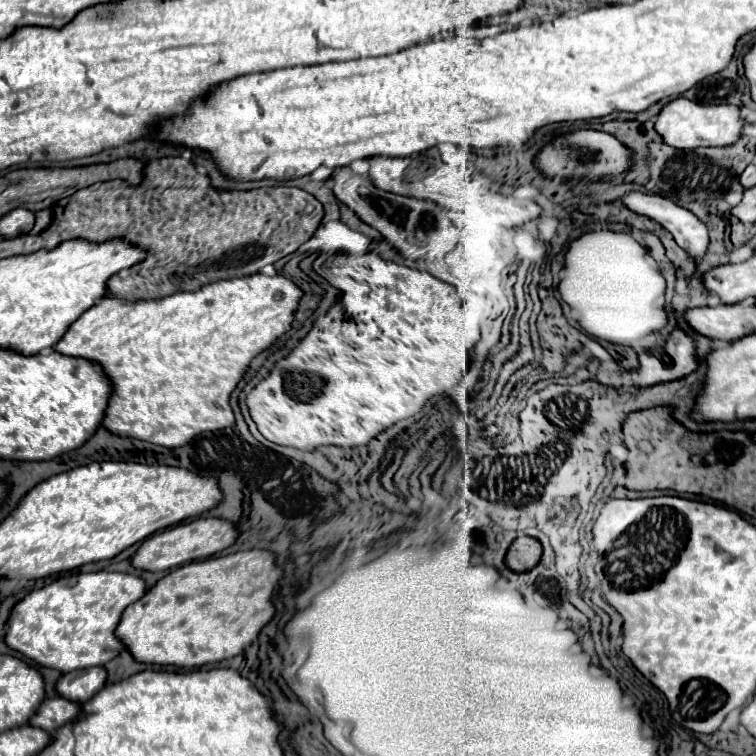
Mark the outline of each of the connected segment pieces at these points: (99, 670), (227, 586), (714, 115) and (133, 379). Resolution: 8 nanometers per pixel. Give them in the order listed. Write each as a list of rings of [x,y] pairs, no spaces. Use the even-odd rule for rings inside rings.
[[[94,666],[88,670],[76,670],[72,674],[62,674],[60,680],[54,684],[58,696],[64,700],[84,704],[88,702],[106,680],[106,670],[102,666]]]
[[[264,550],[236,552],[230,556],[208,558],[192,564],[184,564],[172,570],[168,576],[158,580],[146,594],[122,612],[120,624],[116,626],[116,638],[126,646],[136,662],[198,668],[216,664],[226,658],[240,654],[250,646],[266,622],[274,616],[270,594],[282,572],[274,564],[274,554]]]
[[[676,98],[672,102],[668,102],[660,114],[658,120],[654,124],[654,130],[662,136],[662,140],[668,146],[674,148],[682,148],[682,150],[692,150],[698,146],[726,146],[732,144],[742,126],[746,122],[740,118],[740,108],[738,106],[730,106],[730,104],[722,104],[722,106],[700,106],[696,102],[690,102],[686,98]]]
[[[252,274],[248,278],[214,282],[198,292],[172,294],[160,302],[128,304],[116,302],[116,298],[102,298],[70,324],[54,350],[58,354],[96,362],[110,378],[112,394],[102,420],[108,432],[164,448],[180,448],[202,432],[234,426],[234,414],[228,404],[232,390],[240,382],[250,360],[268,348],[280,334],[290,330],[300,296],[302,290],[282,274]]]

